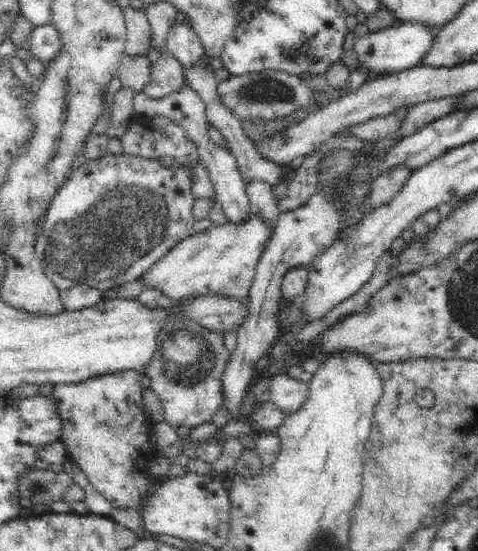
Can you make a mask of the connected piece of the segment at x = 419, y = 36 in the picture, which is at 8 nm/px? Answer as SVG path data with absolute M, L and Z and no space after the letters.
M404 22L371 32L364 38L354 38L354 53L358 56L358 69L365 72L359 62L367 68L397 73L416 65L422 65L422 60L429 56L436 39L435 28L425 22Z

